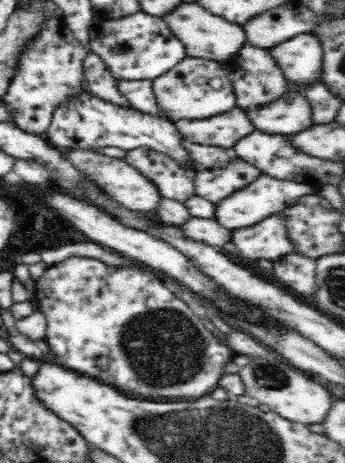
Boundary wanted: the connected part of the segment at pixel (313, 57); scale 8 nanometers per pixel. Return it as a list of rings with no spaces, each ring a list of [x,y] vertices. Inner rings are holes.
[[[301,33],[270,52],[294,89],[322,85],[324,51],[316,33]]]

